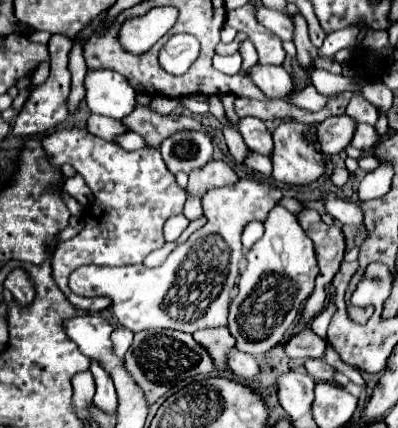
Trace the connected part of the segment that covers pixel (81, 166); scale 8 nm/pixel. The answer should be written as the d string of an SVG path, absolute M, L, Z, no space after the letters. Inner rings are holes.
M63 128L43 138L43 150L53 166L71 164L93 192L93 204L83 212L85 228L71 240L61 242L53 256L53 278L75 308L87 312L101 312L109 308L111 298L93 296L83 298L69 290L67 280L73 270L85 264L95 266L129 266L143 262L145 256L165 244L163 224L167 218L183 212L185 190L175 182L167 170L157 148L143 148L127 152L117 144L99 140L81 128Z

